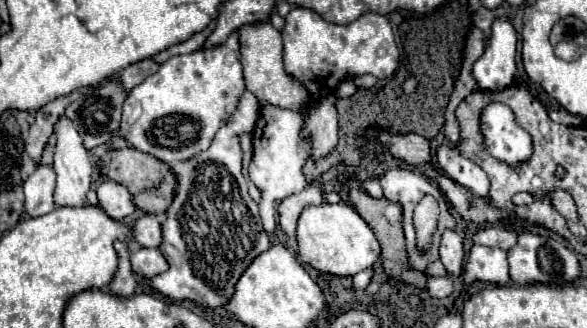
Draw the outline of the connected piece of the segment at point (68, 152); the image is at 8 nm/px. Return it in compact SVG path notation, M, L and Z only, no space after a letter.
M66 117L60 119L54 133L58 135L54 153L54 169L58 175L54 203L58 207L86 207L86 193L92 185L90 155L82 147L78 131Z

